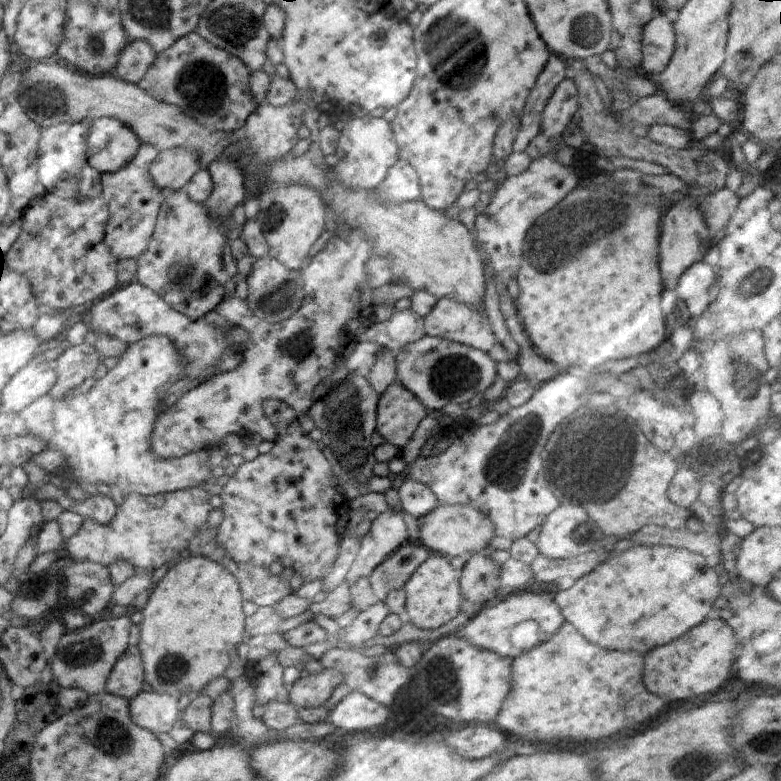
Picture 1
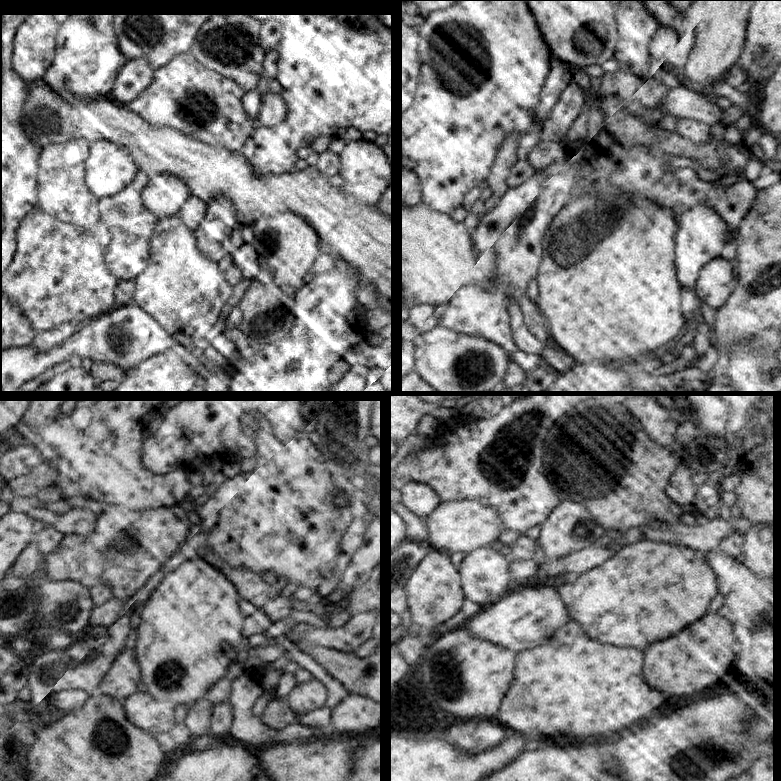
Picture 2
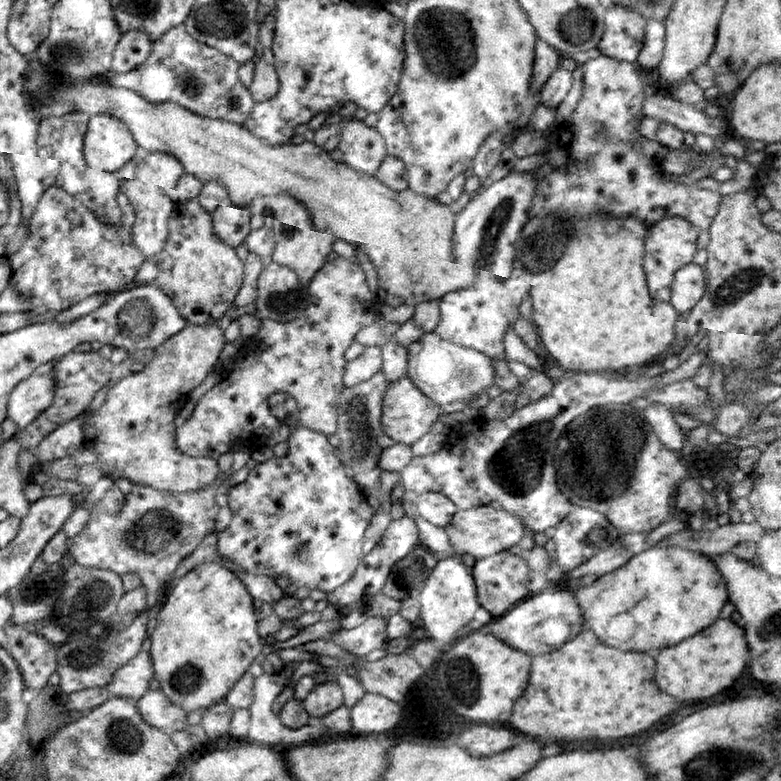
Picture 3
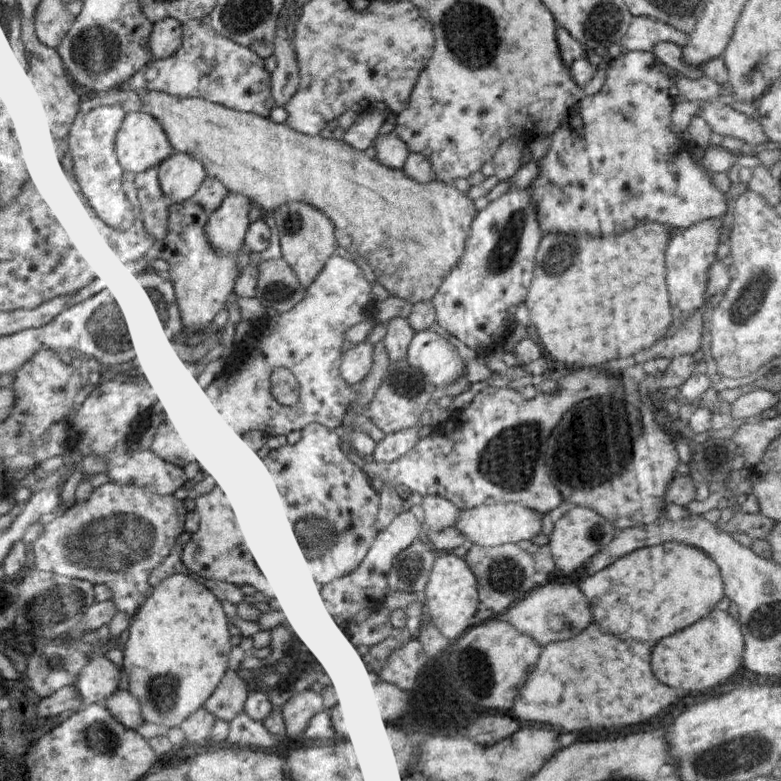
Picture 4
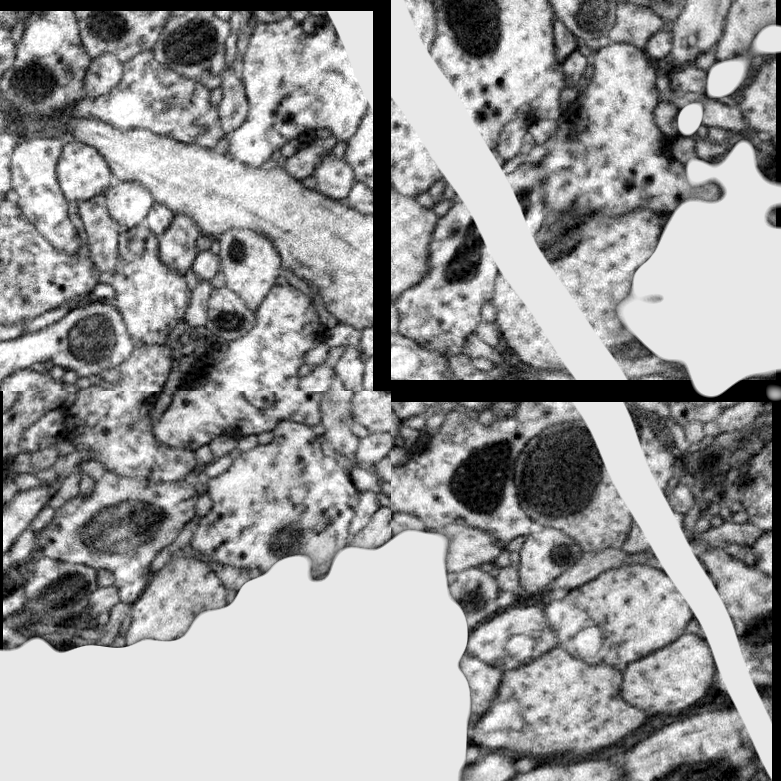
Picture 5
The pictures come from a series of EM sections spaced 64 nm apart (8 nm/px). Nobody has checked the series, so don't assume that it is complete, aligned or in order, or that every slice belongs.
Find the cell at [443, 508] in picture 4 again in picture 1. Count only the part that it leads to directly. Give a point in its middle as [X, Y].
[416, 499]

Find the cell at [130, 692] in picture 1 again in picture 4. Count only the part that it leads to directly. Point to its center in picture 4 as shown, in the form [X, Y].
[101, 678]

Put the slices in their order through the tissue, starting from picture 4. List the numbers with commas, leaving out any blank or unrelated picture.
4, 5, 3, 2, 1

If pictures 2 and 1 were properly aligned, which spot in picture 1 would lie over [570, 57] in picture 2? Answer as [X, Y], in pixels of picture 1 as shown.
[567, 48]

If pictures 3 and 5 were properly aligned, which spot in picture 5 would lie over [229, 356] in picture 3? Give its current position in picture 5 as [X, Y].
[183, 374]

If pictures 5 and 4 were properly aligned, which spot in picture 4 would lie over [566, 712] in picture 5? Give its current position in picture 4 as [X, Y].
[598, 690]

